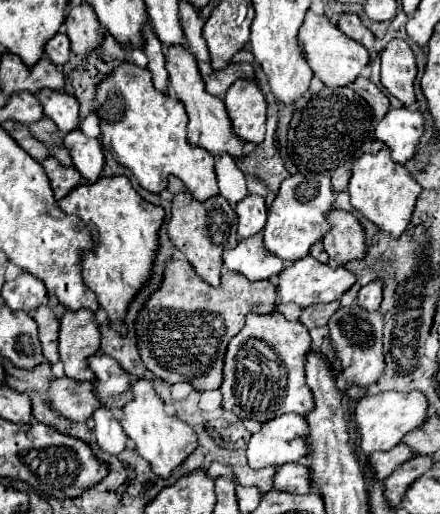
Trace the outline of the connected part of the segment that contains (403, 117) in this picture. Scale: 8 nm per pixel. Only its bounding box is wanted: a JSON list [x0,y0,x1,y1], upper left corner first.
[376,110,424,164]

